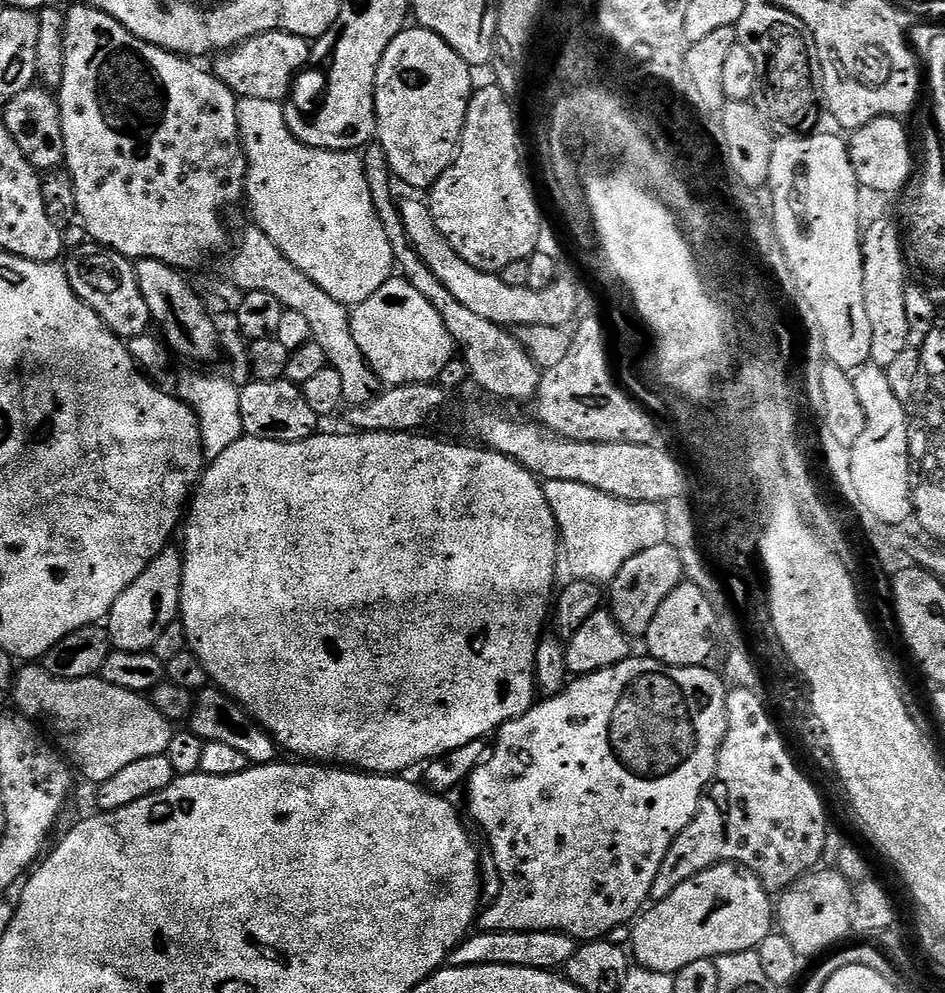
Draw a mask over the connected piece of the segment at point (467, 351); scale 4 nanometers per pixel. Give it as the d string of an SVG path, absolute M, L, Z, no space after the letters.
M372 144L363 151L362 155L371 201L374 203L378 220L382 224L382 230L389 239L390 250L395 258L395 267L399 270L401 277L410 282L410 286L422 294L434 306L434 310L437 310L443 325L455 341L468 367L471 381L475 381L482 389L498 398L531 401L540 385L541 369L533 362L528 351L511 331L498 327L496 323L487 322L486 318L481 318L478 314L471 313L466 306L462 305L462 302L457 302L455 297L451 296L450 290L446 290L446 286L434 274L431 274L417 252L410 246L409 236L402 225L399 205L392 194L394 177L385 151L378 144Z

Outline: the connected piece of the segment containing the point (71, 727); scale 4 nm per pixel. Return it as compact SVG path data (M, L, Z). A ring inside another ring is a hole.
M24 666L17 671L16 687L12 690L12 700L20 707L17 709L23 715L37 722L44 719L56 731L63 755L71 761L79 775L81 772L86 779L93 780L93 785L96 786L114 778L114 774L118 774L118 770L123 770L125 766L130 766L130 762L165 755L174 731L173 721L158 714L151 699L145 698L143 695L130 690L122 690L99 678L55 680L42 666Z

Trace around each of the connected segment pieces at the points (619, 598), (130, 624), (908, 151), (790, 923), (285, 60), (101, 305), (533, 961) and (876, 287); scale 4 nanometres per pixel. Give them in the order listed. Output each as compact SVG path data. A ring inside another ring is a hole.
M665 542L658 546L650 546L650 550L642 550L642 554L634 554L622 570L612 580L612 605L610 611L618 622L618 626L627 632L629 637L647 637L650 622L654 622L654 614L658 614L658 606L666 602L668 595L685 579L686 573L682 566L682 558L678 558L678 550Z
M169 546L164 549L126 590L114 602L110 610L106 627L112 640L112 647L117 652L151 652L154 642L180 615L180 595L182 594L182 574L184 557L181 549Z
M879 116L851 133L852 140L850 136L847 141L848 153L856 183L861 189L900 194L908 187L909 180L914 176L914 156L912 160L912 144L908 141L904 123L903 119L895 116Z
M813 870L779 893L774 916L783 936L800 958L827 953L844 935L852 932L853 885L836 870Z
M263 32L231 51L215 57L214 74L240 100L262 98L266 102L284 102L294 92L296 77L310 64L310 44L303 36L289 32Z
M84 242L81 248L72 252L66 264L70 286L93 310L102 318L104 325L127 342L135 336L143 336L152 324L150 306L146 306L146 298L142 298L142 290L138 286L136 266L128 257L118 254L112 248L103 248L95 242Z
M480 930L475 934L469 934L449 954L447 963L454 968L518 966L519 968L533 968L546 972L563 969L565 964L570 962L577 947L578 941L565 932L486 932Z
M895 219L876 220L862 232L864 249L864 297L866 318L870 318L870 361L887 369L896 361L902 350L909 347L910 328L906 314L906 249L902 239L902 228Z

